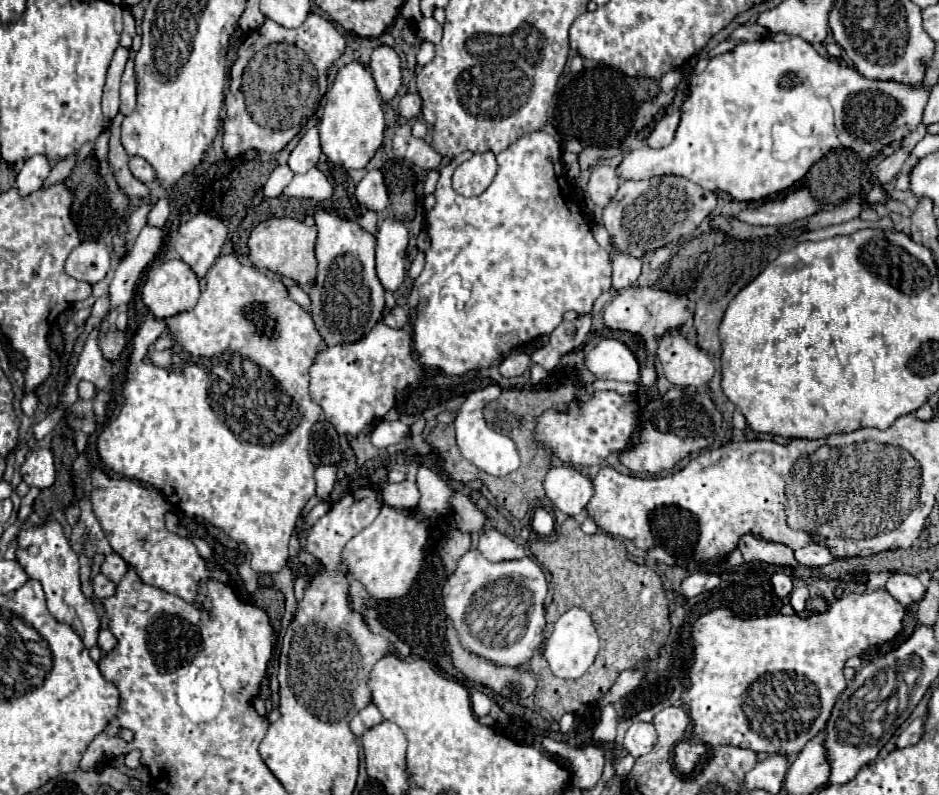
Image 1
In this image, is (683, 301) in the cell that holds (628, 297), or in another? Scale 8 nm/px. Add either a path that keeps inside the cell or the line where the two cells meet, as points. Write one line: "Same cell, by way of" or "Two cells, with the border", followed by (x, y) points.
Same cell, by way of (655, 295)

